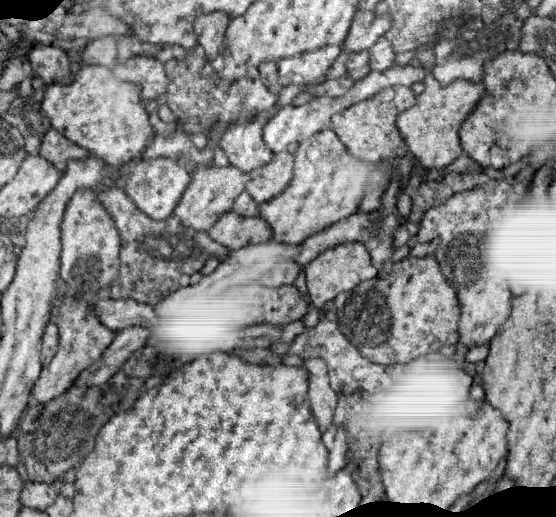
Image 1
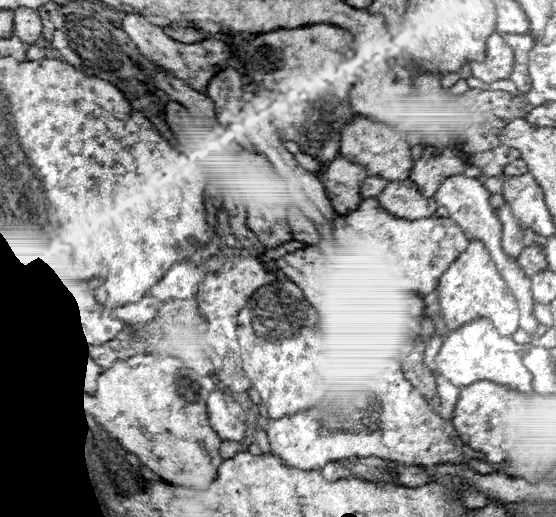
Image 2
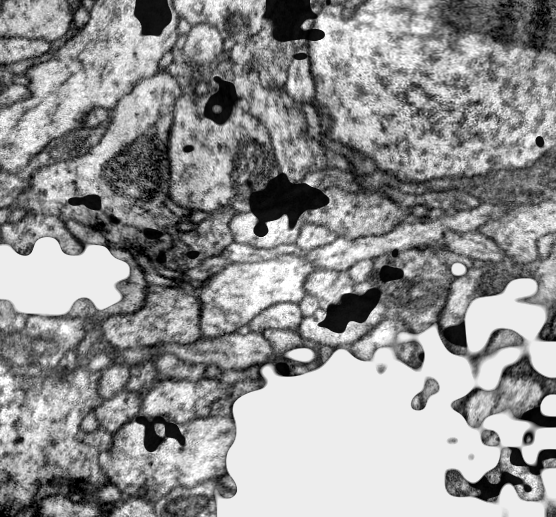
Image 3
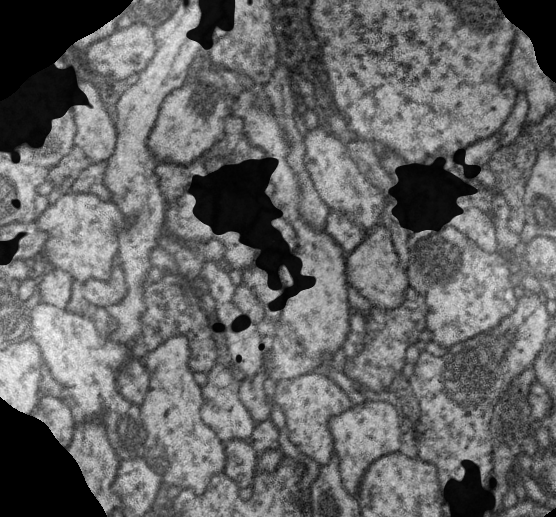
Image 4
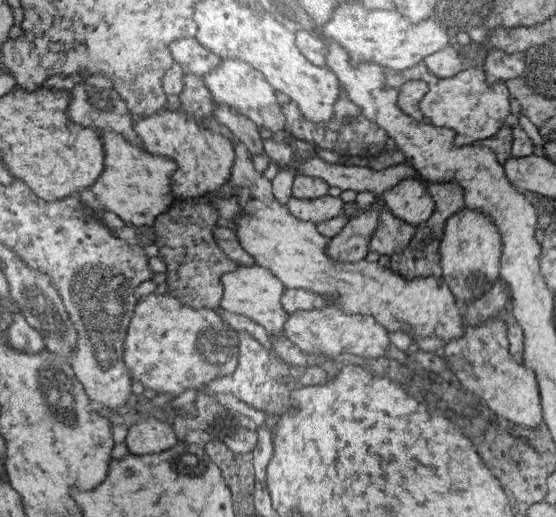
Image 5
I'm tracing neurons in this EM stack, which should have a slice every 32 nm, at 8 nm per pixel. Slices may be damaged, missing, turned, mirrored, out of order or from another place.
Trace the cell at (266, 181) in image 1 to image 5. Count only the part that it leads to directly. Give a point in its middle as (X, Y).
(316, 210)

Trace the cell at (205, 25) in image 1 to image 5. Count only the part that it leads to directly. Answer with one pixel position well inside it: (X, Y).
(311, 46)

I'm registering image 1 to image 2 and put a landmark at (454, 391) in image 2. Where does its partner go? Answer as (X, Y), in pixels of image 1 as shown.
(464, 159)

